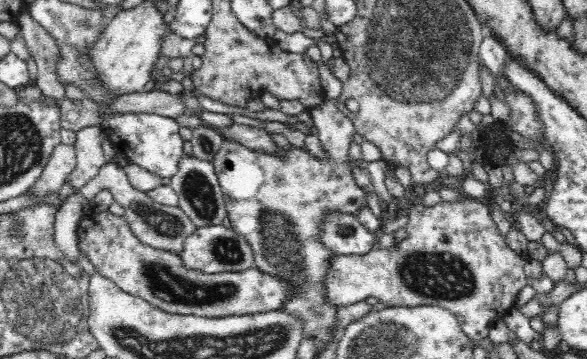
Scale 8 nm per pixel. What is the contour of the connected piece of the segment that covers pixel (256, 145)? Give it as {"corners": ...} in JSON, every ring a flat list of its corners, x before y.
{"corners":[[233,124,228,128,218,128,224,139,232,139,254,151,280,152,282,148,273,143,270,134,256,127]]}

